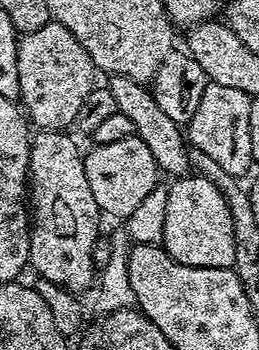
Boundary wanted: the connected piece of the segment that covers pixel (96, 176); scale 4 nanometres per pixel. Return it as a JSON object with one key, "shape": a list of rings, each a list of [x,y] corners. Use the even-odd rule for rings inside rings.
{"shape":[[[136,136],[115,140],[113,144],[97,144],[93,149],[87,149],[82,160],[92,196],[96,196],[96,204],[103,215],[111,214],[118,220],[125,220],[144,201],[144,196],[159,185],[160,171],[156,160],[152,160],[148,144]]]}

